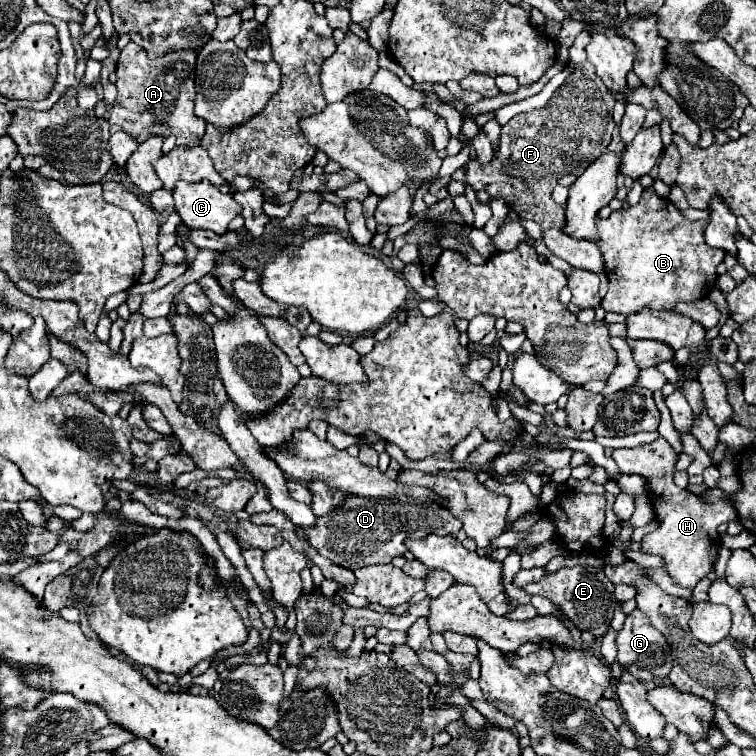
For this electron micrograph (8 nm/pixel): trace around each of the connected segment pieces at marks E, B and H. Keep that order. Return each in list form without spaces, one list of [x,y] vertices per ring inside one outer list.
[[[594,566],[562,568],[554,574],[546,574],[540,582],[524,584],[524,590],[528,594],[546,596],[548,600],[552,600],[552,604],[558,604],[562,612],[576,624],[578,630],[590,632],[592,636],[604,636],[608,632],[614,610],[618,606],[618,600],[614,598],[614,584],[606,578],[600,568]]]
[[[654,188],[644,190],[636,206],[612,212],[606,220],[598,218],[596,228],[600,234],[596,246],[602,250],[610,278],[610,290],[602,298],[606,312],[628,316],[644,306],[672,308],[676,302],[702,300],[716,288],[716,266],[724,260],[724,250],[712,250],[704,242],[706,220],[702,224],[686,220]]]
[[[656,440],[650,444],[640,444],[636,448],[620,448],[612,454],[622,474],[638,474],[648,484],[648,500],[654,508],[658,528],[644,536],[642,550],[648,554],[658,554],[666,560],[666,572],[684,588],[694,588],[714,566],[720,538],[718,526],[736,520],[736,510],[724,498],[726,494],[718,488],[708,490],[706,496],[696,496],[690,490],[678,488],[672,480],[678,454],[666,440]]]

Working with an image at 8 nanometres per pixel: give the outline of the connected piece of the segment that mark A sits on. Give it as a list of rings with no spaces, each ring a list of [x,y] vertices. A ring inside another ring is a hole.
[[[134,42],[122,50],[116,66],[118,98],[110,110],[110,124],[118,124],[124,132],[132,134],[138,142],[148,136],[176,136],[178,146],[196,146],[206,130],[206,122],[194,114],[194,74],[198,50],[178,50],[150,60],[146,50]]]

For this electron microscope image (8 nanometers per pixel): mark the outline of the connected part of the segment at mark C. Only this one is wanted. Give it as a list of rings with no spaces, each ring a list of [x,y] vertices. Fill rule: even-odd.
[[[208,180],[178,182],[172,190],[176,212],[190,228],[224,234],[232,218],[242,214],[242,206],[230,192],[220,192]]]

